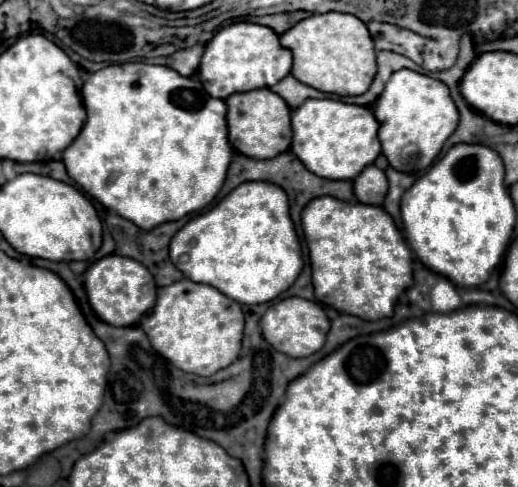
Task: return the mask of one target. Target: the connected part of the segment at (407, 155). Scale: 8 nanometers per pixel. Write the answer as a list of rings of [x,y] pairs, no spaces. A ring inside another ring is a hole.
[[[408,68],[392,74],[384,92],[374,104],[374,116],[380,122],[380,142],[384,156],[392,168],[408,174],[426,170],[458,126],[458,110],[450,98],[448,86]]]

